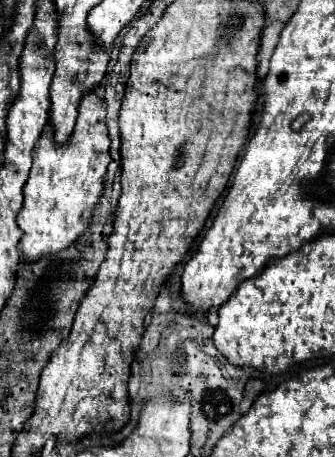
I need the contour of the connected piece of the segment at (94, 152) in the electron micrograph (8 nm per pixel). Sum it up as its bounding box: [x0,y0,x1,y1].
[18,93,110,263]

